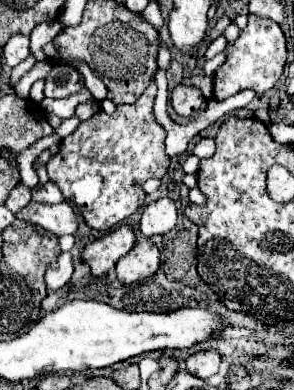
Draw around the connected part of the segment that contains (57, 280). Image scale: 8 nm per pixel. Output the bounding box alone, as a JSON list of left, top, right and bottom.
[46,253,74,291]

